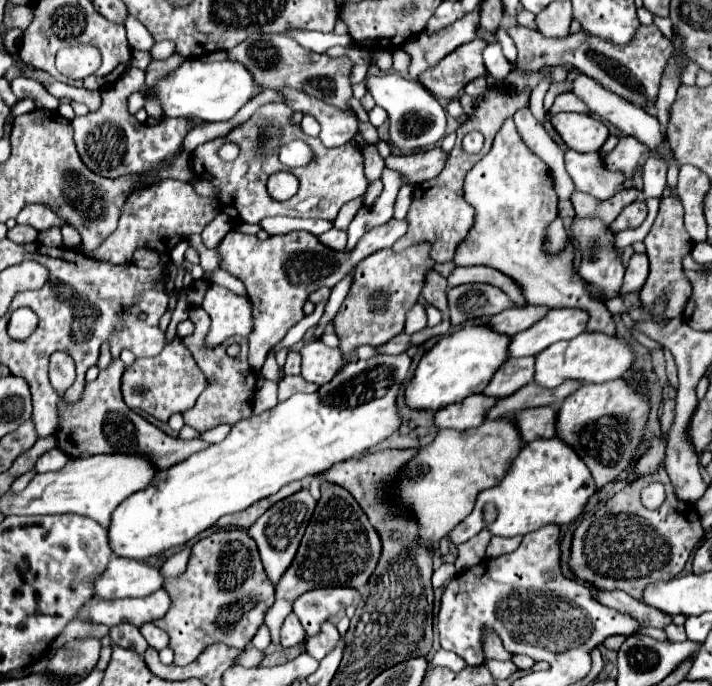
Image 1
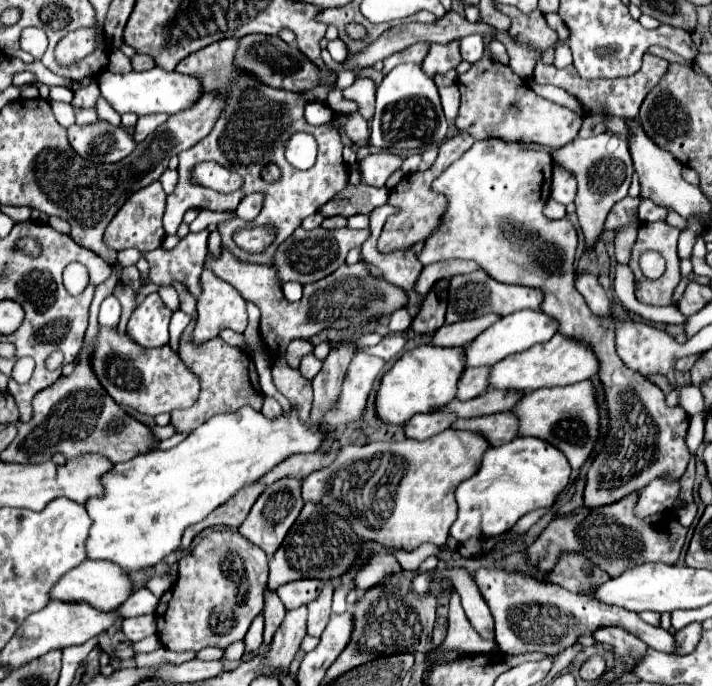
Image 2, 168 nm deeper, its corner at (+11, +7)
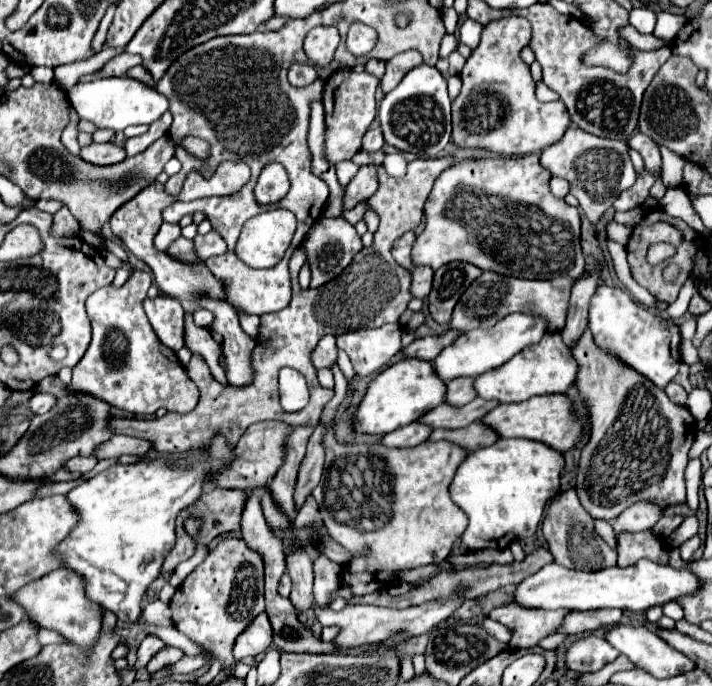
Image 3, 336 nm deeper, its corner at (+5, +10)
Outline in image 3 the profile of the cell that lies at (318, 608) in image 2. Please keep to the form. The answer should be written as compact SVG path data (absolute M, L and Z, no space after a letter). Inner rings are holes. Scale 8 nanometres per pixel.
M320 554L314 558L314 598L320 606L328 604L328 594L340 588L342 566Z

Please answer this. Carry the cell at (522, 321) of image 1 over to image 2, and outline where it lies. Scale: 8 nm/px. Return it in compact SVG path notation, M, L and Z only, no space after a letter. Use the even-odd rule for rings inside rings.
M488 313L488 315L480 315L474 319L466 319L466 321L458 321L452 325L442 325L434 339L432 345L438 347L458 347L458 345L466 345L472 343L472 339L476 339L482 331L486 331L492 323L496 323L500 319L500 315Z

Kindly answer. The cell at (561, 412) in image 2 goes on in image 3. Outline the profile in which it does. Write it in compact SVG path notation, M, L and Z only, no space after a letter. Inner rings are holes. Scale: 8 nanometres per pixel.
M534 396L534 400L526 400L526 404L502 404L490 410L480 422L492 428L500 438L528 438L542 442L554 450L566 452L580 438L582 426L572 414L572 404L568 396Z

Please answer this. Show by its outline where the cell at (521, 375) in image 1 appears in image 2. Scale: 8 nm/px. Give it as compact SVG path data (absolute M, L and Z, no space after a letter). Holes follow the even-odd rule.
M468 367L462 373L462 379L458 383L456 399L468 401L476 395L482 395L490 387L488 385L488 375L490 375L490 367Z

